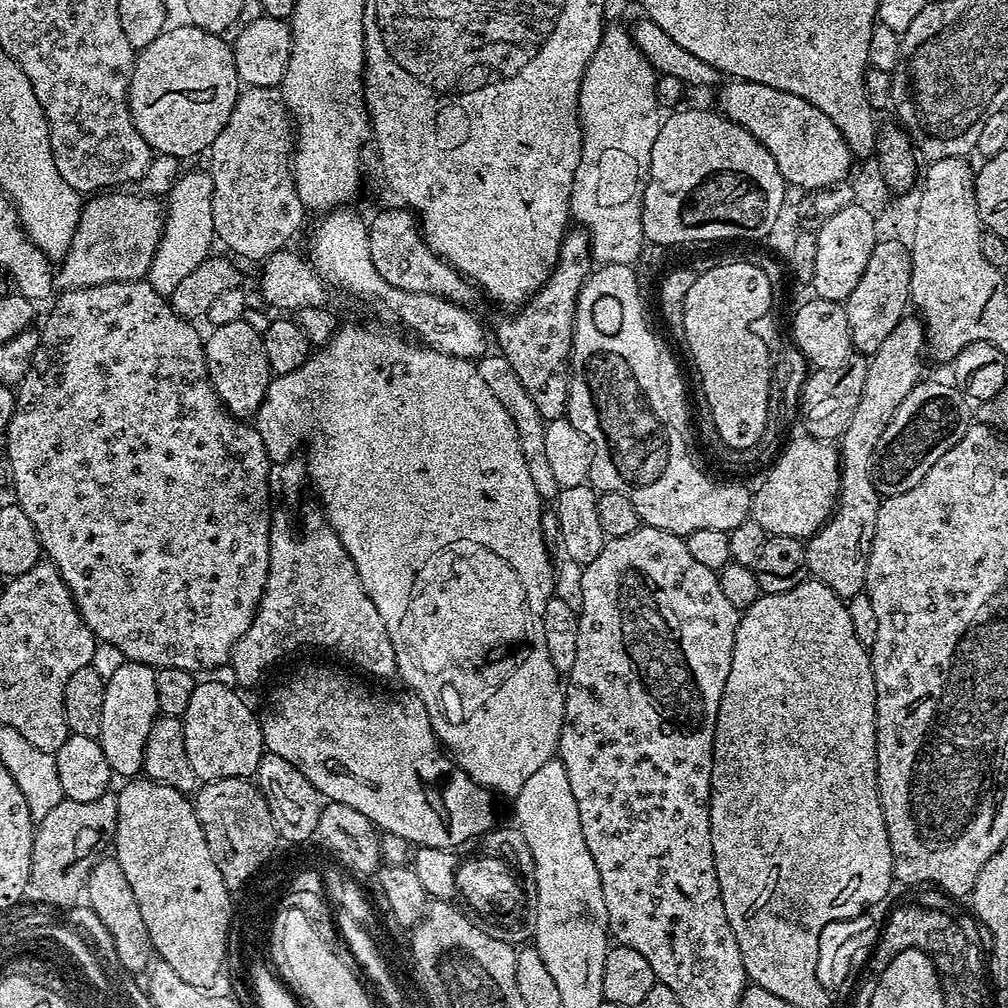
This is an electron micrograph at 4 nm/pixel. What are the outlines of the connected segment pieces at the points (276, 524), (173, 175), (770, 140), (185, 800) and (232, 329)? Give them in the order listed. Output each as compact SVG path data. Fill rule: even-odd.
M277 511L272 517L270 566L266 578L266 590L262 594L262 602L258 606L254 622L250 622L250 630L246 630L242 638L238 638L230 661L241 689L254 687L271 664L278 663L283 656L288 656L299 648L325 648L326 651L341 656L345 660L343 661L345 665L353 664L348 666L353 669L361 668L356 669L361 673L369 672L364 673L369 677L396 676L394 646L386 634L386 626L378 610L374 610L374 602L370 602L370 598L364 592L362 582L358 578L356 561L350 558L350 554L346 554L345 544L328 525L323 511L315 511L305 514L304 521L300 524L300 532L288 521L287 511Z
M153 155L148 174L142 181L143 191L148 194L161 194L160 192L168 192L168 204L166 200L166 211L164 213L164 229L160 235L160 241L156 247L154 258L148 267L148 275L146 277L150 286L154 286L154 290L159 296L170 298L174 294L174 289L202 263L208 259L213 251L214 237L214 214L212 213L212 174L211 171L204 172L184 172L180 176L181 161L175 156Z
M733 79L727 83L719 89L719 111L729 120L741 124L762 142L762 146L766 146L766 150L770 150L770 158L778 162L785 185L815 190L832 188L849 179L848 171L854 165L853 154L838 126L834 126L822 110L810 106L806 98L798 98L798 94L790 94L786 90L774 90L774 86Z
M136 778L124 789L119 789L116 801L118 802L118 816L116 818L116 834L114 837L114 859L122 866L126 874L126 882L130 882L130 890L134 890L134 898L138 898L138 910L142 910L142 922L146 922L146 930L150 934L150 942L154 946L154 952L159 959L164 960L186 982L195 988L207 989L208 984L216 980L216 975L220 972L220 967L225 967L228 946L228 928L231 925L228 914L228 900L224 900L224 887L220 884L220 876L216 876L214 858L210 858L210 850L206 846L206 834L202 834L202 826L196 817L196 809L193 801L185 793L179 792L166 786L158 784L147 778Z
M241 318L238 322L226 322L226 326L212 328L209 333L204 341L204 357L208 380L214 386L216 396L233 416L255 417L274 375L266 362L266 346L261 329L256 329L254 325L247 324L247 319Z

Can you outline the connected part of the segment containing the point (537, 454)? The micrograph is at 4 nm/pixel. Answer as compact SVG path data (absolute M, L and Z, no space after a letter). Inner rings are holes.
M490 352L479 358L476 365L482 380L493 391L493 395L497 396L498 402L505 407L518 430L519 449L522 450L523 458L526 460L526 468L530 473L530 478L533 479L534 490L538 491L541 501L555 501L559 486L545 451L547 423L544 417L538 413L537 406L530 399L530 394L526 393L526 388L518 379L518 374L515 373L513 366L507 362L504 356L498 352Z

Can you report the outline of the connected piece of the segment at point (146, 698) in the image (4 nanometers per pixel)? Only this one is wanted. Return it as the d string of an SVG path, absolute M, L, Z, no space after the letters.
M133 660L123 662L114 674L104 681L102 698L102 722L98 737L102 754L110 762L117 777L136 778L144 767L146 737L150 735L150 726L154 726L158 715L158 694L154 687L156 669L149 664L139 664Z

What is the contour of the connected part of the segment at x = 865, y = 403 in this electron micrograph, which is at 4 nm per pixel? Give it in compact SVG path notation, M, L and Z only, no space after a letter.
M906 314L894 326L893 332L878 346L878 350L868 356L868 369L866 370L866 383L862 386L862 398L858 398L858 407L854 409L854 415L850 418L850 426L846 426L843 436L838 441L840 454L840 498L836 511L824 527L819 528L816 535L807 537L808 571L817 580L821 580L834 594L841 598L857 596L866 588L866 566L870 558L870 546L874 542L874 529L878 526L878 506L882 499L876 488L874 465L876 463L876 451L878 442L885 432L886 426L890 426L890 418L898 414L898 406L914 390L914 386L921 383L924 372L924 356L926 360L926 333L924 321L915 315Z

